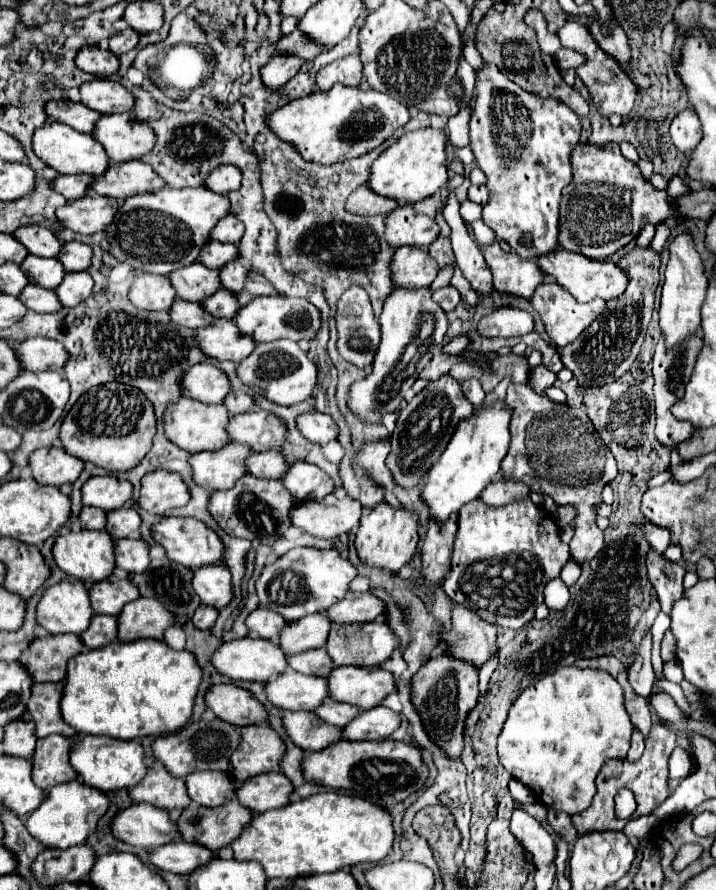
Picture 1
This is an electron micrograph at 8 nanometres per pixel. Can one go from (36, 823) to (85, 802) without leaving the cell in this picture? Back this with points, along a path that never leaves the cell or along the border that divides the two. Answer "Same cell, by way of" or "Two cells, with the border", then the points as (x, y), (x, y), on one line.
Same cell, by way of (61, 813)

